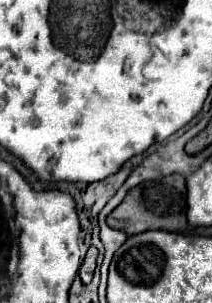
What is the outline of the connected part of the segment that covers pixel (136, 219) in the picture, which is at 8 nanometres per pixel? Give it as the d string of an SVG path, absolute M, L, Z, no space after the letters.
M169 175L161 181L141 183L127 193L123 203L107 215L107 225L121 229L127 235L137 235L149 229L165 229L175 233L185 233L189 229L187 221L187 181L183 175Z

